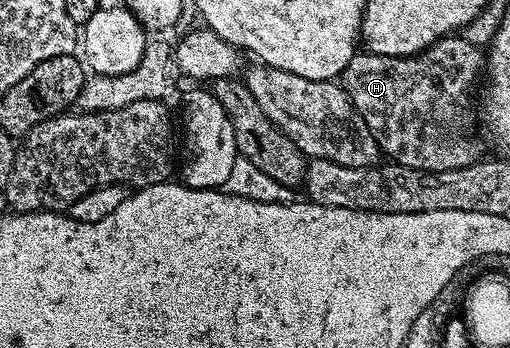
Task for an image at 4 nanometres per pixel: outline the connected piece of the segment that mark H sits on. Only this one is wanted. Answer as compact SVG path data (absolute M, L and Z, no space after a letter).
M452 33L418 55L389 57L356 53L343 71L341 86L365 125L369 125L369 133L373 133L380 152L390 162L418 171L448 171L468 167L484 158L483 143L475 132L475 86L484 75L484 48L470 44L462 34Z

